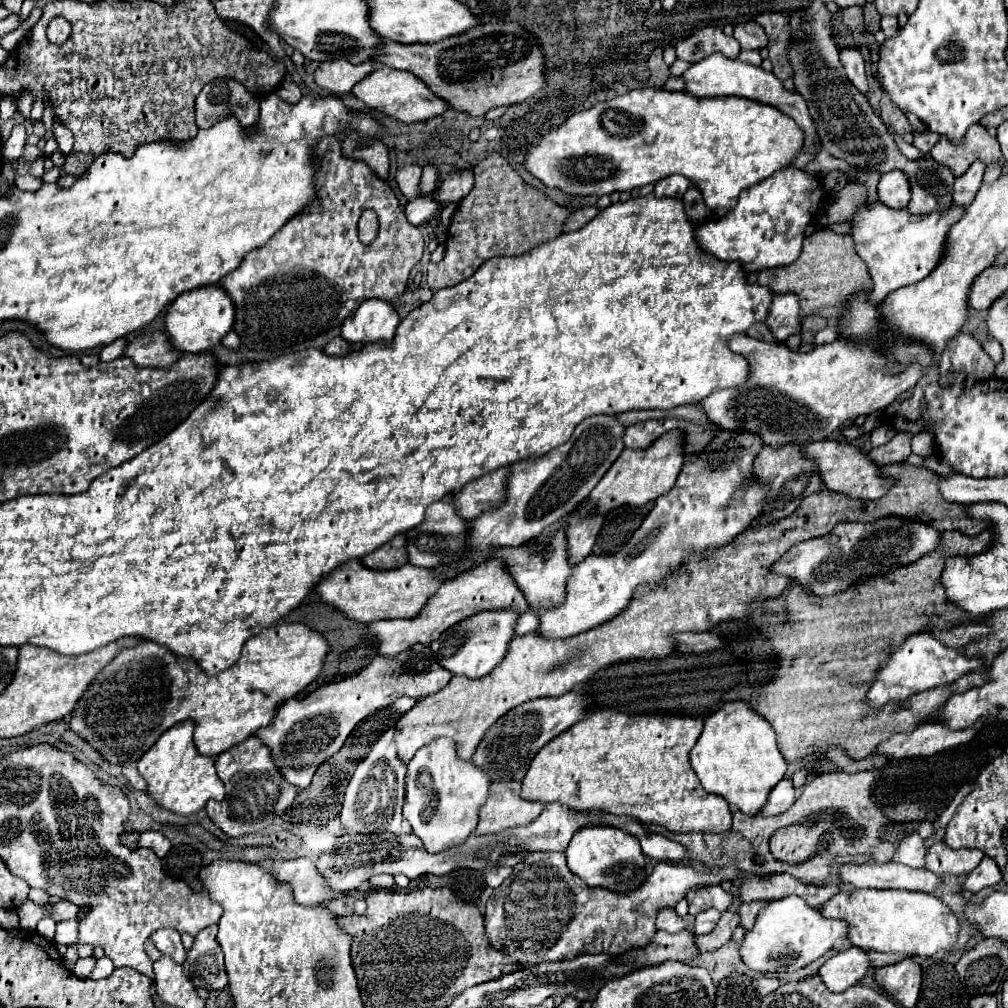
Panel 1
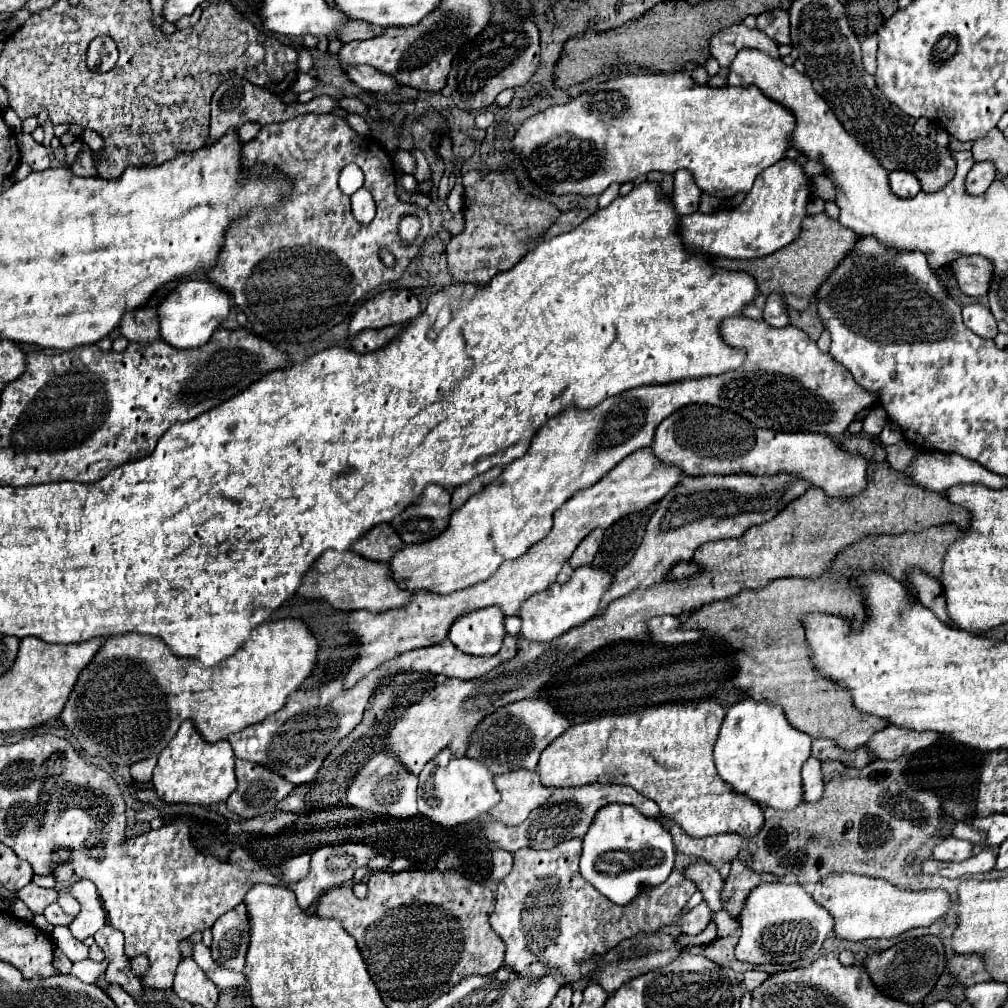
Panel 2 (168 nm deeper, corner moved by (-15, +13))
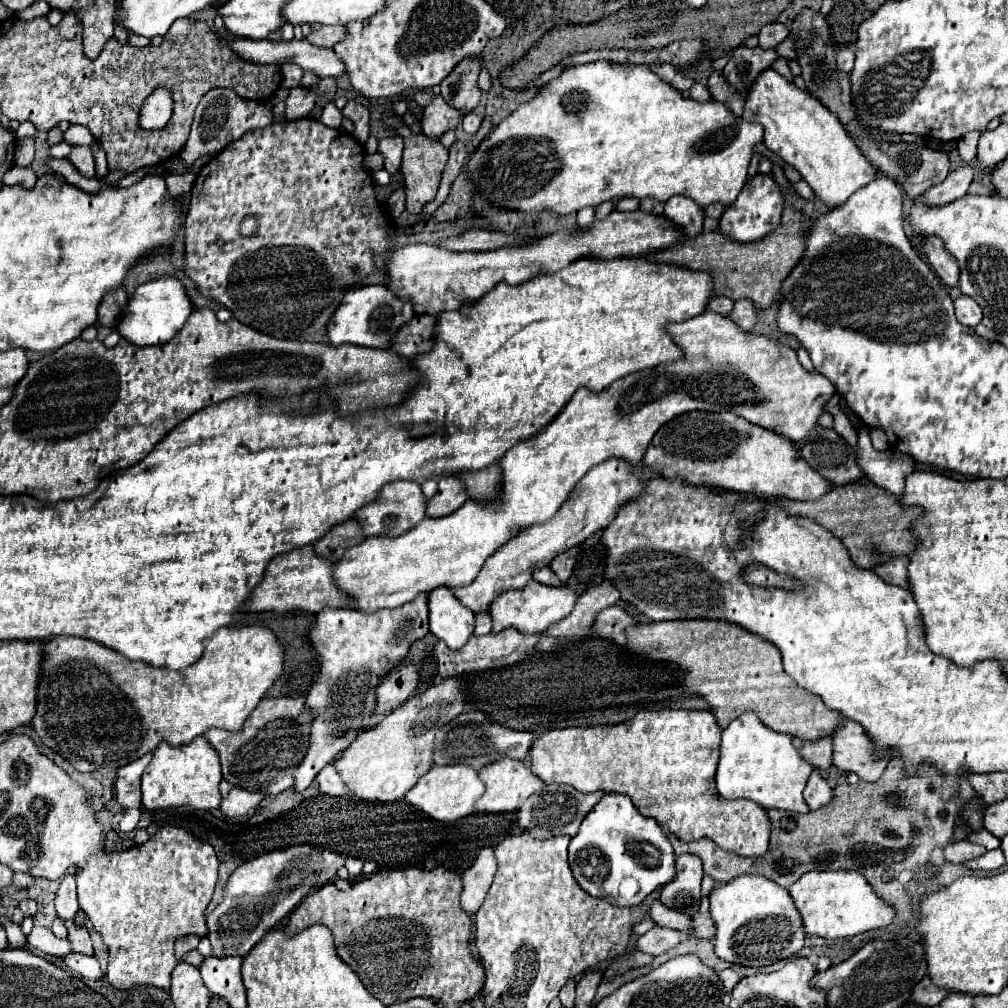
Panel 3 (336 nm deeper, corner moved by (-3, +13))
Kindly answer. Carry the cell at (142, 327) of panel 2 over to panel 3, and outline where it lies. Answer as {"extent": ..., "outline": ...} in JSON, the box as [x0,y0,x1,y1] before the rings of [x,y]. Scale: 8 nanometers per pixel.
{"extent":[98,286,128,328],"outline":[[[120,286],[120,290],[112,290],[112,294],[108,294],[108,298],[104,298],[104,302],[100,302],[98,322],[106,328],[114,328],[114,322],[116,322],[118,314],[122,312],[126,300],[128,300],[128,294],[126,294],[124,286]]]}

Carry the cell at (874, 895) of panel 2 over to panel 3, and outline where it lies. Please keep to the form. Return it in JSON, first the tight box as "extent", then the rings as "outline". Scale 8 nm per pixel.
{"extent":[788,872,896,940],"outline":[[[806,872],[788,888],[804,924],[806,934],[826,940],[842,940],[888,926],[896,912],[876,896],[866,878],[856,872]]]}

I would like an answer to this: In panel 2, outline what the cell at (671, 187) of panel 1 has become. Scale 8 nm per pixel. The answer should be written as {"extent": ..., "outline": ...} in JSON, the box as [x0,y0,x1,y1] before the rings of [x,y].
{"extent":[672,170,700,214],"outline":[[[678,170],[674,174],[674,192],[672,192],[674,206],[678,214],[694,214],[698,210],[700,202],[700,188],[694,182],[692,172],[688,170]]]}

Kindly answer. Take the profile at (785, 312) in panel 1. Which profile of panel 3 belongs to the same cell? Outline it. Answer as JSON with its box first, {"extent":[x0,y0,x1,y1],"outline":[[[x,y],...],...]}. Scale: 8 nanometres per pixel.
{"extent":[728,300,756,330],"outline":[[[736,300],[732,312],[728,314],[728,318],[742,330],[750,330],[756,322],[756,308],[750,300]]]}

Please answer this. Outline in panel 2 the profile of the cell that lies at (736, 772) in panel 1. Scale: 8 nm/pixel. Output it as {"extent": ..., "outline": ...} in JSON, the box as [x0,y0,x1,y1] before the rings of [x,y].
{"extent":[714,698,812,810],"outline":[[[744,698],[728,708],[718,740],[714,744],[714,760],[718,774],[736,792],[748,796],[760,806],[776,810],[792,810],[802,802],[800,768],[810,756],[812,738],[798,732],[784,718],[784,710],[766,700]]]}

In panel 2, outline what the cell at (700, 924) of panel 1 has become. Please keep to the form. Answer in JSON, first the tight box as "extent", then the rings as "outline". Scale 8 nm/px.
{"extent":[680,902,712,936],"outline":[[[706,902],[698,904],[696,908],[692,908],[692,910],[680,920],[682,934],[688,934],[688,936],[700,934],[700,932],[710,924],[710,916],[712,916],[712,910],[706,906]]]}

